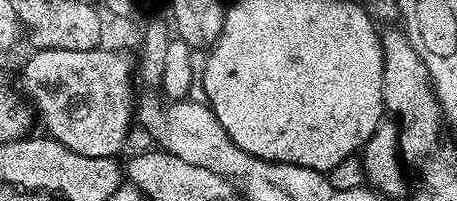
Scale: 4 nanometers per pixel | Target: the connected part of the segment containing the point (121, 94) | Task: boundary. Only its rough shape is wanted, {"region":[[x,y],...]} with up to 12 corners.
{"region":[[41,48],[17,84],[42,131],[118,157],[137,112],[131,64]]}

